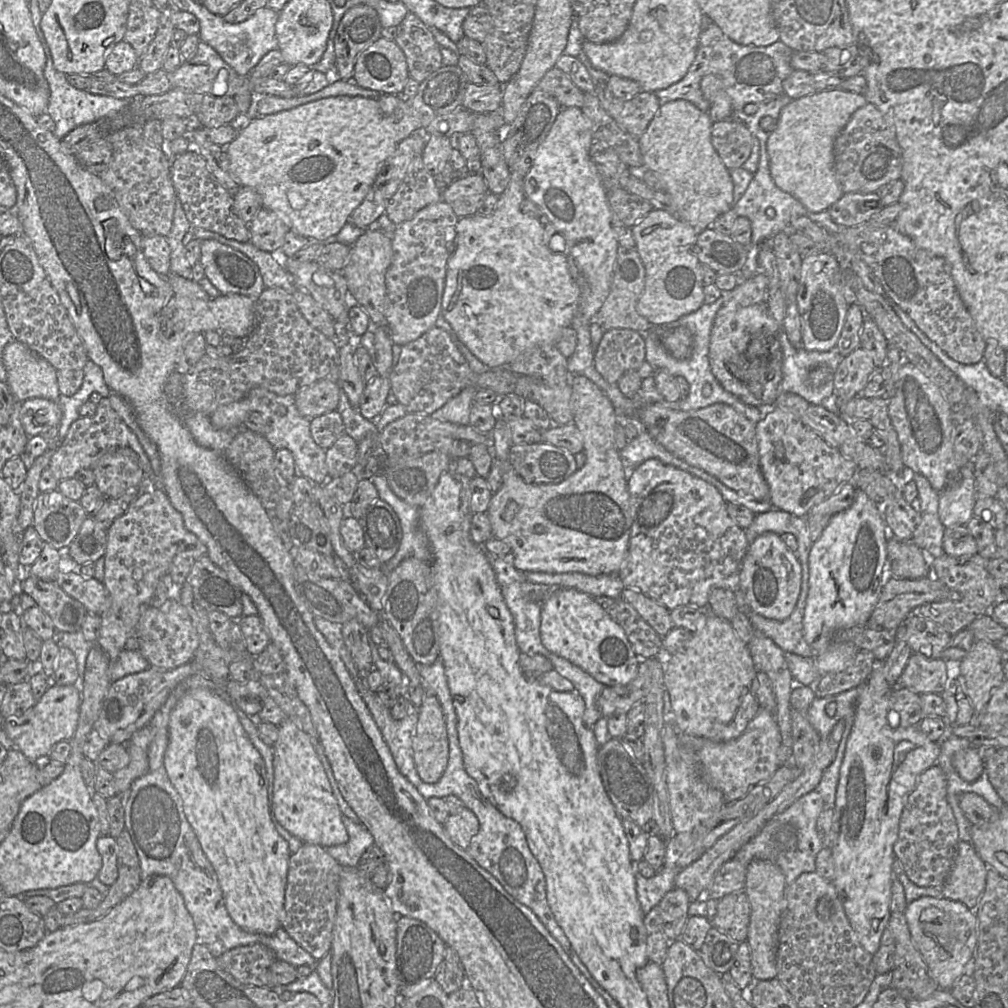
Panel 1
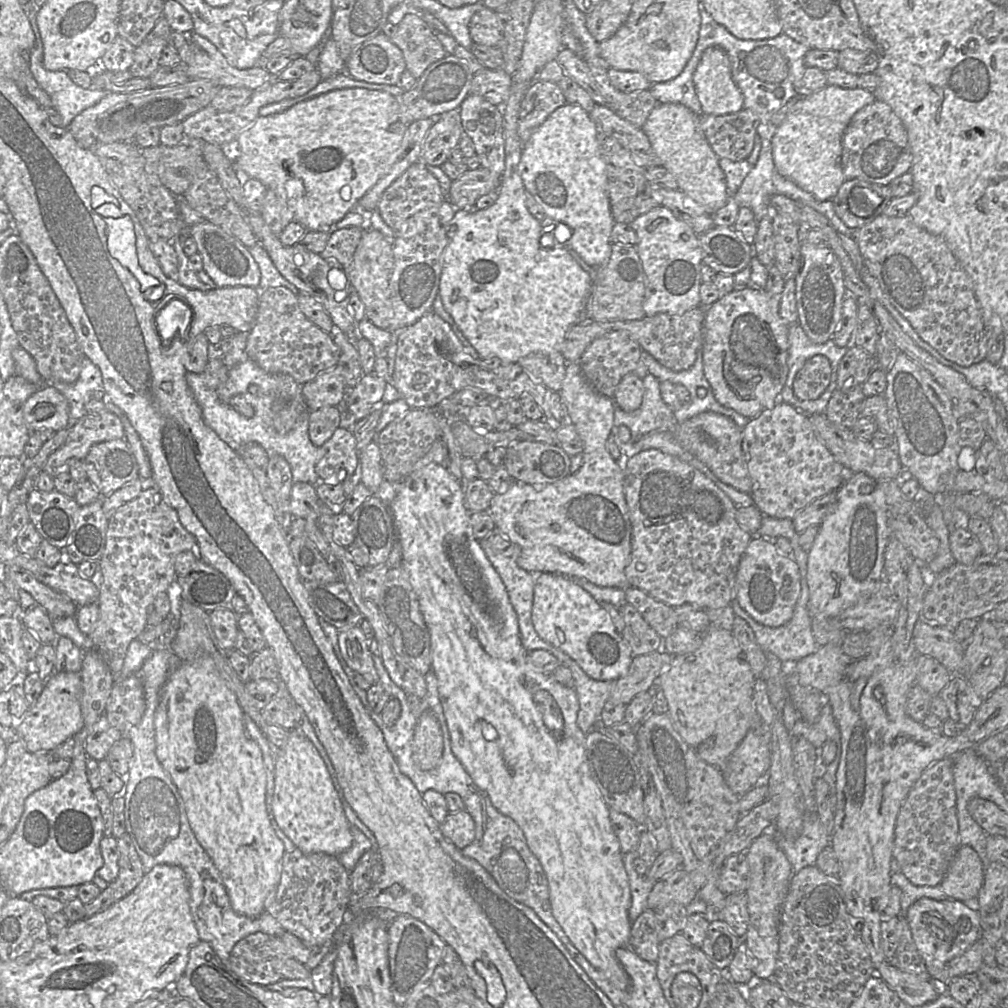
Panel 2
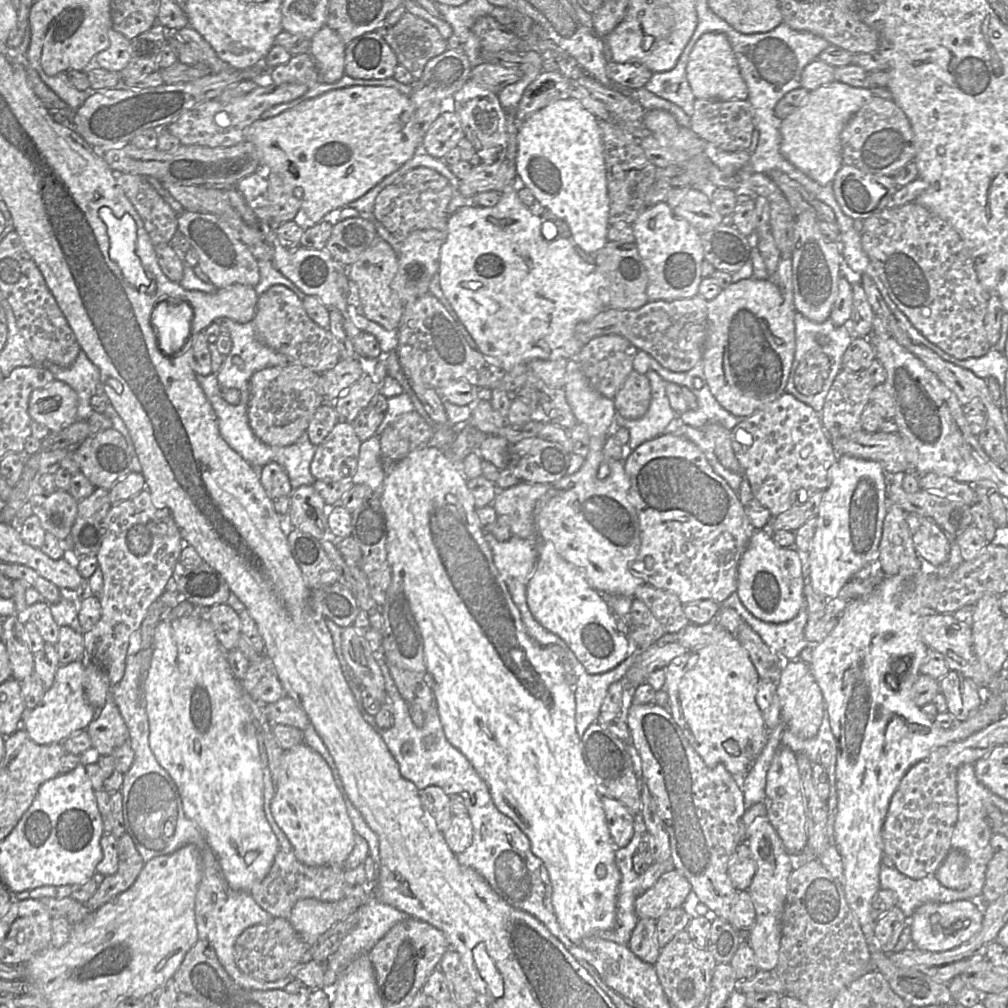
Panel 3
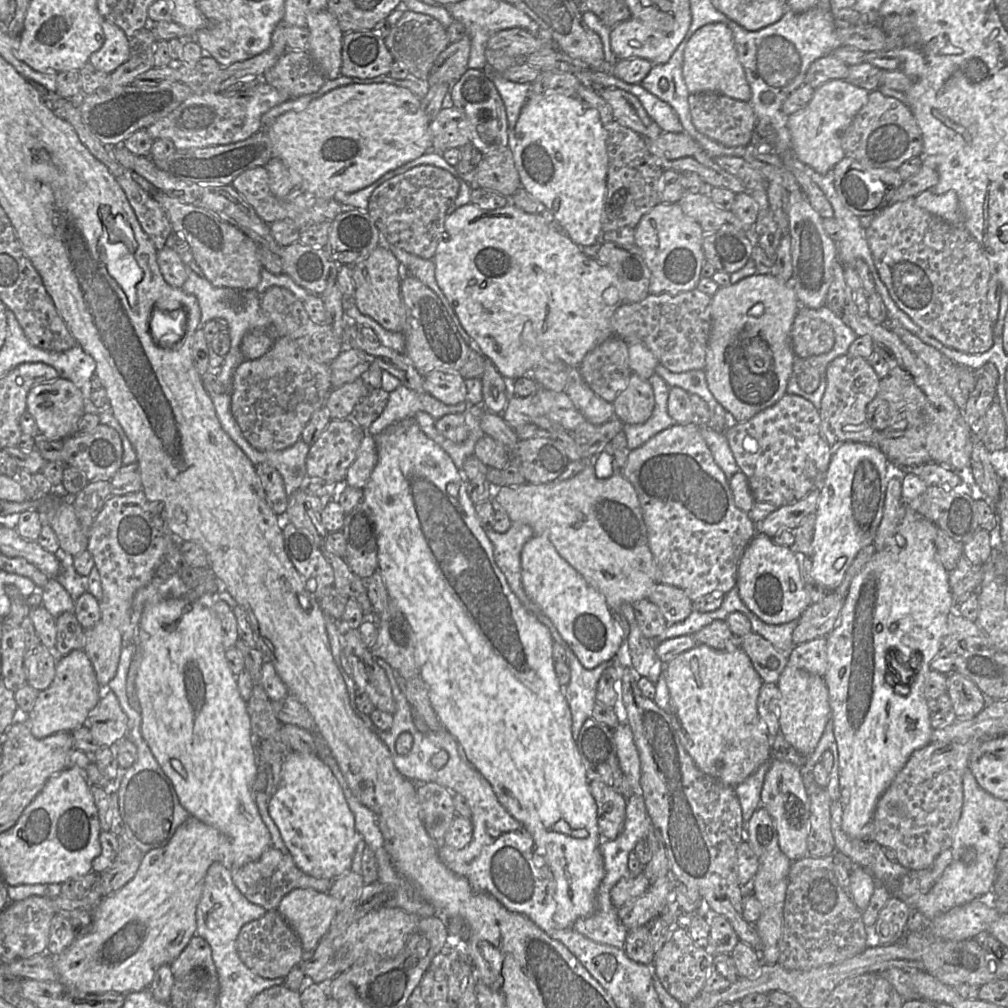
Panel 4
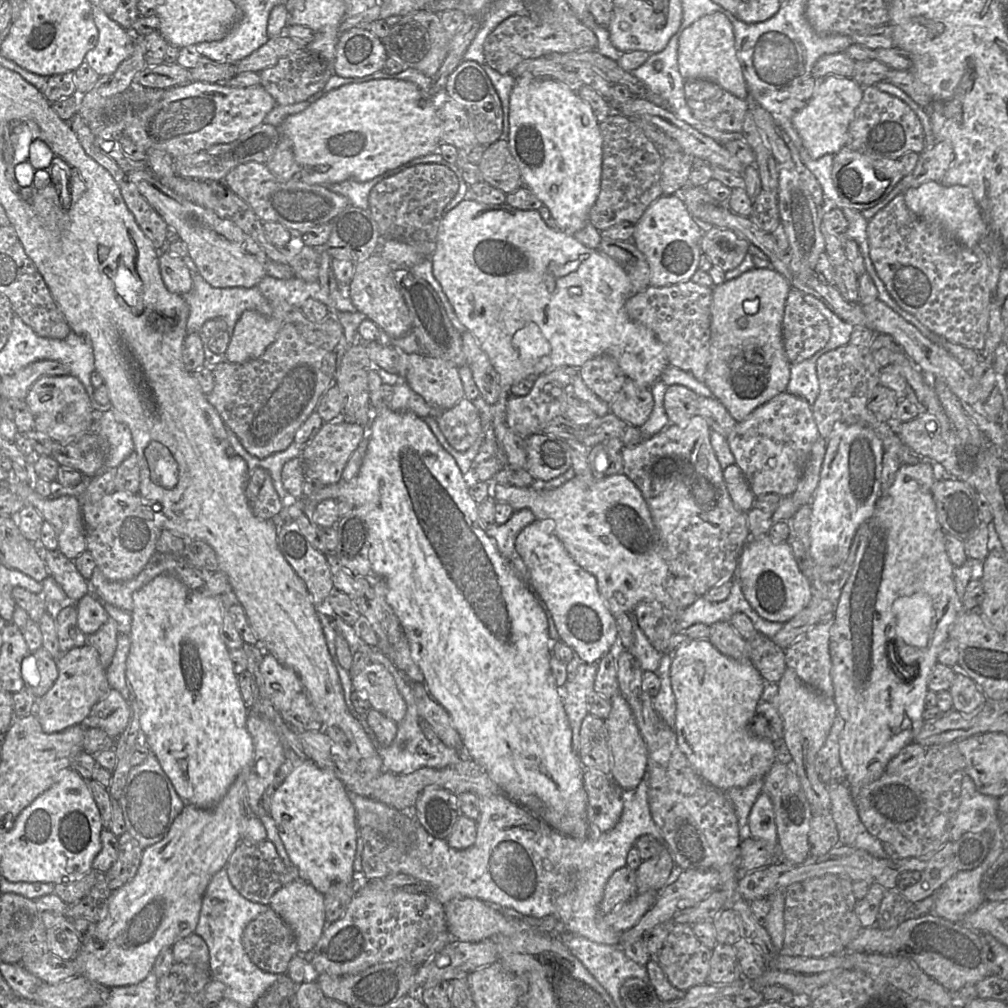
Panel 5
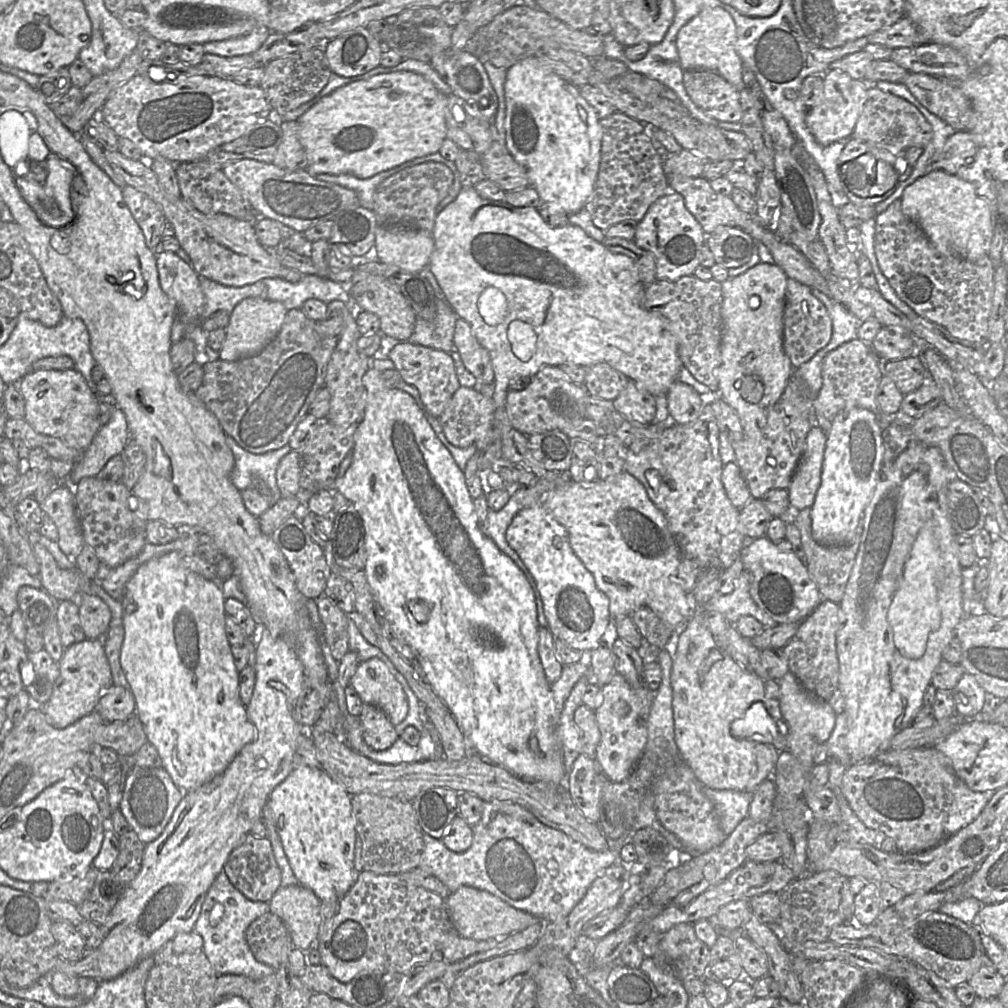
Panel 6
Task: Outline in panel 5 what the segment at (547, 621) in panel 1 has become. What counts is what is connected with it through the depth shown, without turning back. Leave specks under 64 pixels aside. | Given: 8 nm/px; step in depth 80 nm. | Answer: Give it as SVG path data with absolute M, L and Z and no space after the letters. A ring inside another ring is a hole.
M535 519L519 532L515 549L552 617L560 641L585 663L597 663L617 638L616 622L597 590L595 577L574 562L555 534L547 532L550 529L554 529L554 521Z

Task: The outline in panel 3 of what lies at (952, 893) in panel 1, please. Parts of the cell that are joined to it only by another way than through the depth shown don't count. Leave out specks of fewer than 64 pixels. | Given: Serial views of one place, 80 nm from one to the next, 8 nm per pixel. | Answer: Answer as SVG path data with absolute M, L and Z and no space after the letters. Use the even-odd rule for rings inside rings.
M951 850L935 875L946 888L966 889L972 880L972 871L966 854L960 850Z

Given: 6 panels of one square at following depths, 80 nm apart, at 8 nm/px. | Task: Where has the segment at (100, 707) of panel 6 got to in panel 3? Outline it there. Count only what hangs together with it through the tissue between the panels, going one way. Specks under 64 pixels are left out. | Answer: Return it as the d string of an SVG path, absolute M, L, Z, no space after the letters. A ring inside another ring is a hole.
M112 697L106 701L105 705L98 712L96 712L96 718L90 722L86 730L90 736L92 750L95 755L112 755L116 747L129 741L128 728Z

